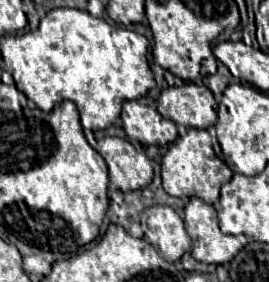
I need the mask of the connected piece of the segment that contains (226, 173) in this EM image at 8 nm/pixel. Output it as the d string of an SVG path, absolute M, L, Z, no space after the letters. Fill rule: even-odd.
M188 128L184 136L180 136L162 158L162 186L170 196L190 198L198 196L208 204L214 204L220 198L220 186L232 178L232 170L214 154L212 140L208 130Z

